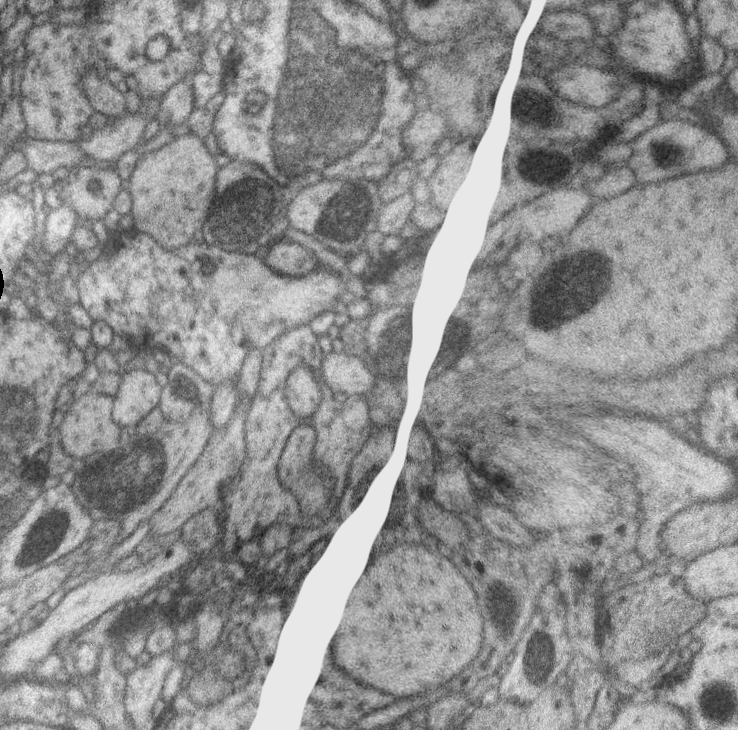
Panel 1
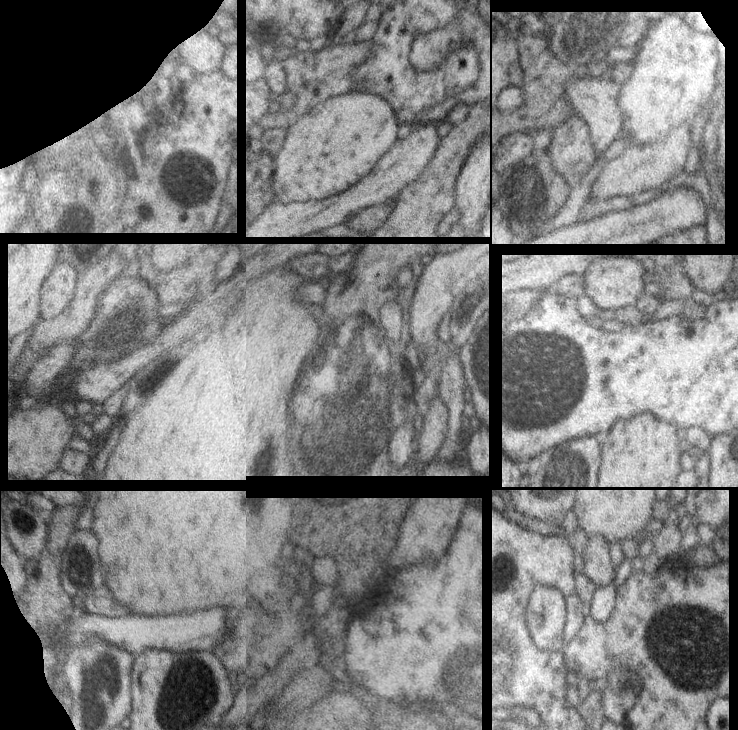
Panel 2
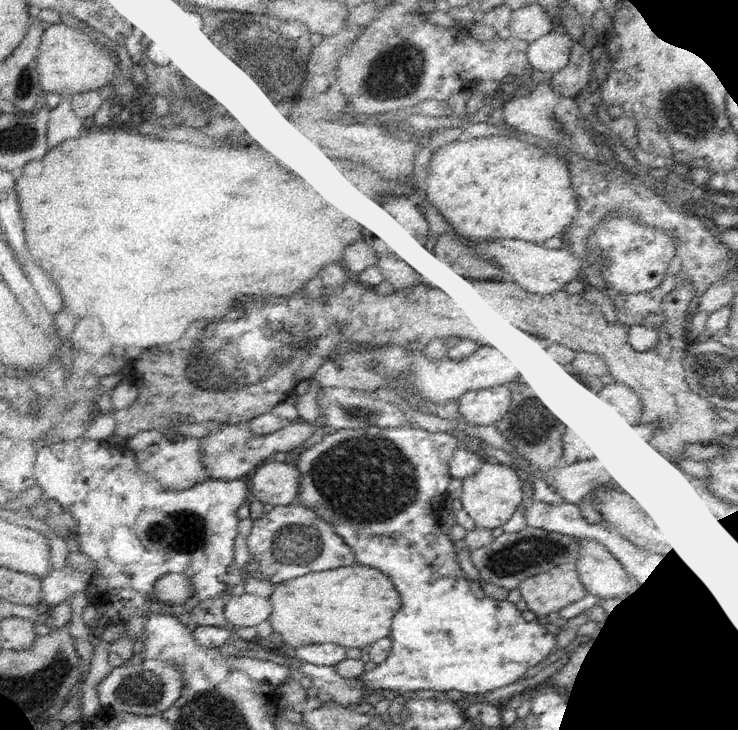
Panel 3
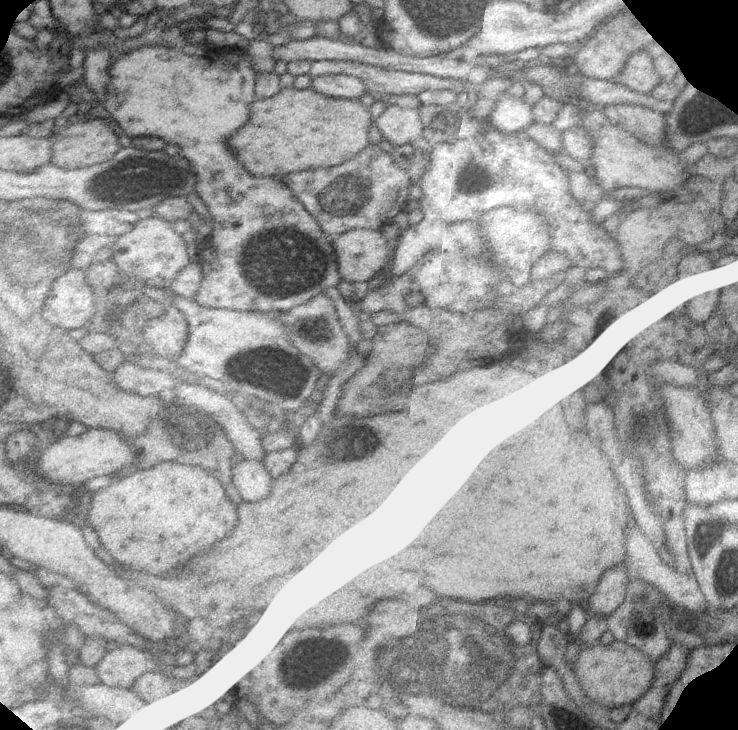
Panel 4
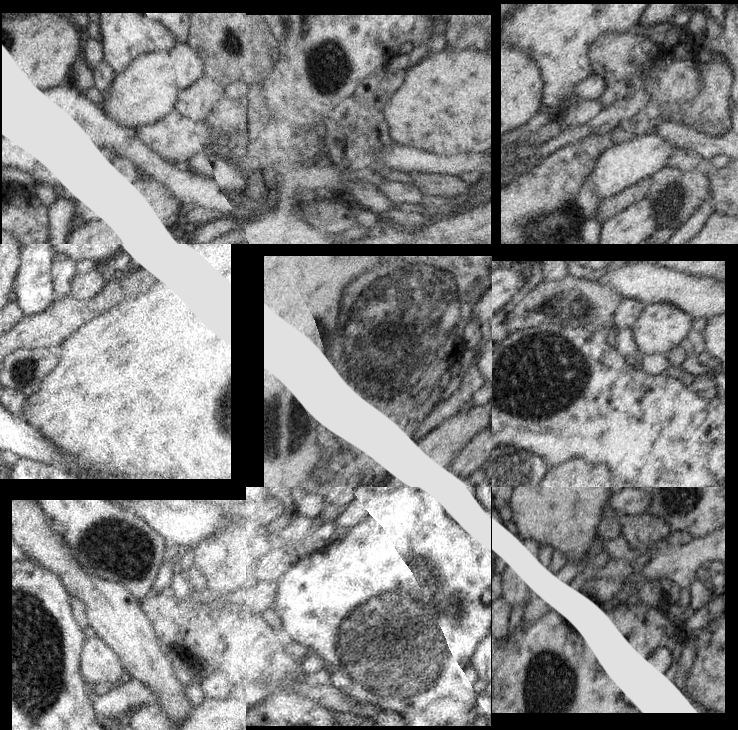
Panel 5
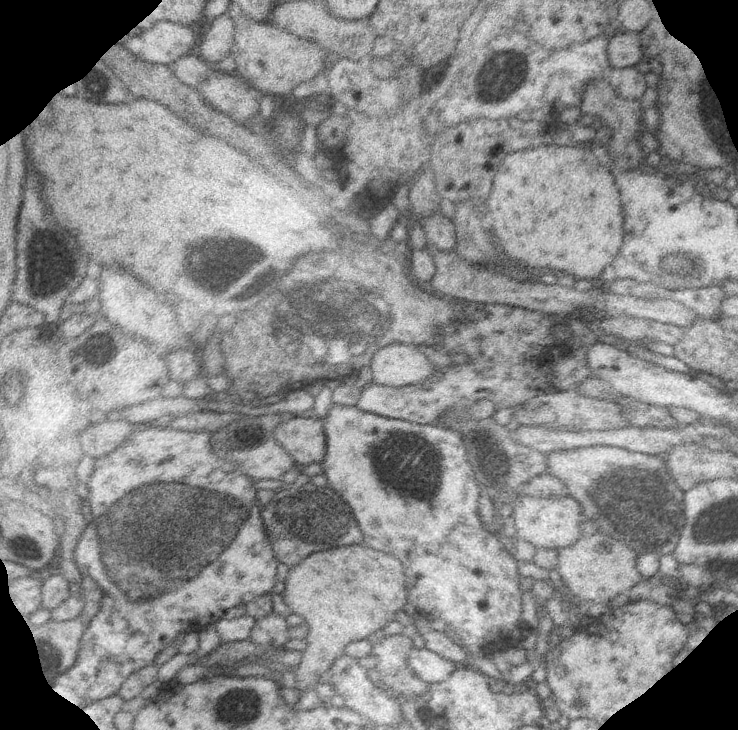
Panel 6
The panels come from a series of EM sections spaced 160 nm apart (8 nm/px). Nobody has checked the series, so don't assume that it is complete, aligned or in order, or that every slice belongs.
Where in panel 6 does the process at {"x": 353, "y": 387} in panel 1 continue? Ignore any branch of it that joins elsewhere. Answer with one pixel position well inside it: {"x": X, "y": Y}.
{"x": 401, "y": 365}

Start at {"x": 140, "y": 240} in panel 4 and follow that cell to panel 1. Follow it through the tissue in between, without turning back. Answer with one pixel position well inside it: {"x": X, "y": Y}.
{"x": 135, "y": 393}

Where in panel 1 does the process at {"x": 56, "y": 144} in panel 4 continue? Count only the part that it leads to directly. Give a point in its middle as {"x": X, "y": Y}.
{"x": 86, "y": 428}

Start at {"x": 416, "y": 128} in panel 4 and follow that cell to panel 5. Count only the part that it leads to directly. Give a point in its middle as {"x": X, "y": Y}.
{"x": 517, "y": 589}

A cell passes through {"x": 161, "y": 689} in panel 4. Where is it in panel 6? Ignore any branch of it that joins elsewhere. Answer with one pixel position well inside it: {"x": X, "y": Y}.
{"x": 624, "y": 51}

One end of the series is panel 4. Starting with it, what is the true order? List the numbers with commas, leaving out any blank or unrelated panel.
4, 3, 2, 5, 6, 1

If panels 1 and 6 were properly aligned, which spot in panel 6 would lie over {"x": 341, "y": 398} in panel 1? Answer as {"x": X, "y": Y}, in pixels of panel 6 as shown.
{"x": 415, "y": 341}

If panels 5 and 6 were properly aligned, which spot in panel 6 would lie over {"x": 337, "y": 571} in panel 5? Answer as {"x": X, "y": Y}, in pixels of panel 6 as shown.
{"x": 160, "y": 449}

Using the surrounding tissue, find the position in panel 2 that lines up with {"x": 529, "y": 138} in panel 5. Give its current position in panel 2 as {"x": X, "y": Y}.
{"x": 396, "y": 165}

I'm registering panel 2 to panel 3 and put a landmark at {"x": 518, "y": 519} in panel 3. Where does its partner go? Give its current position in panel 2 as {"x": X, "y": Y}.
{"x": 639, "y": 260}

